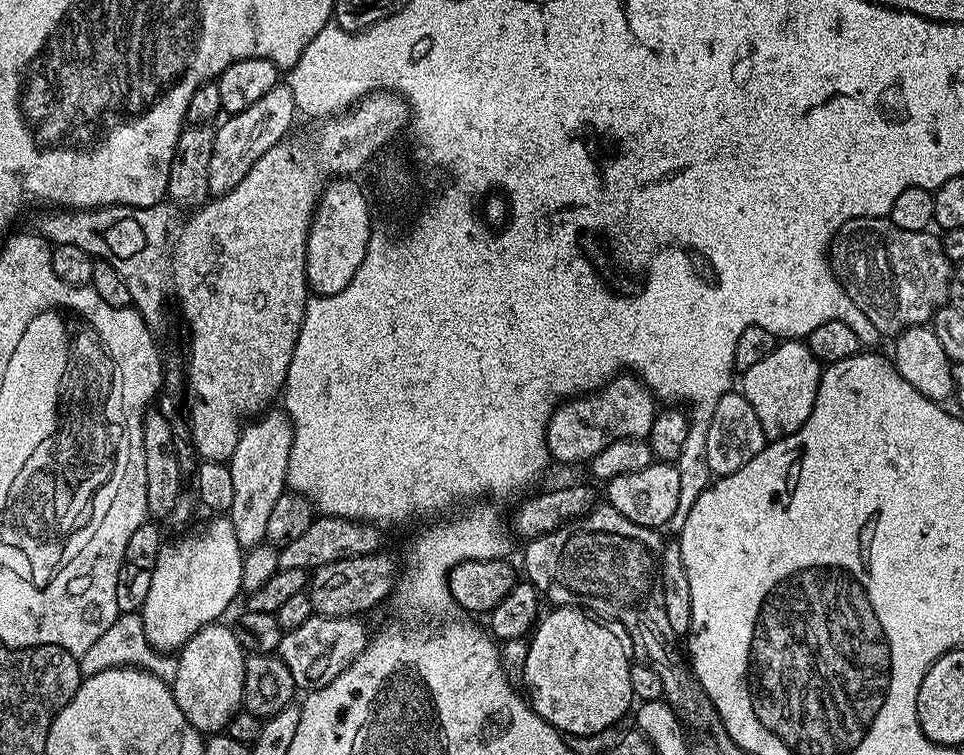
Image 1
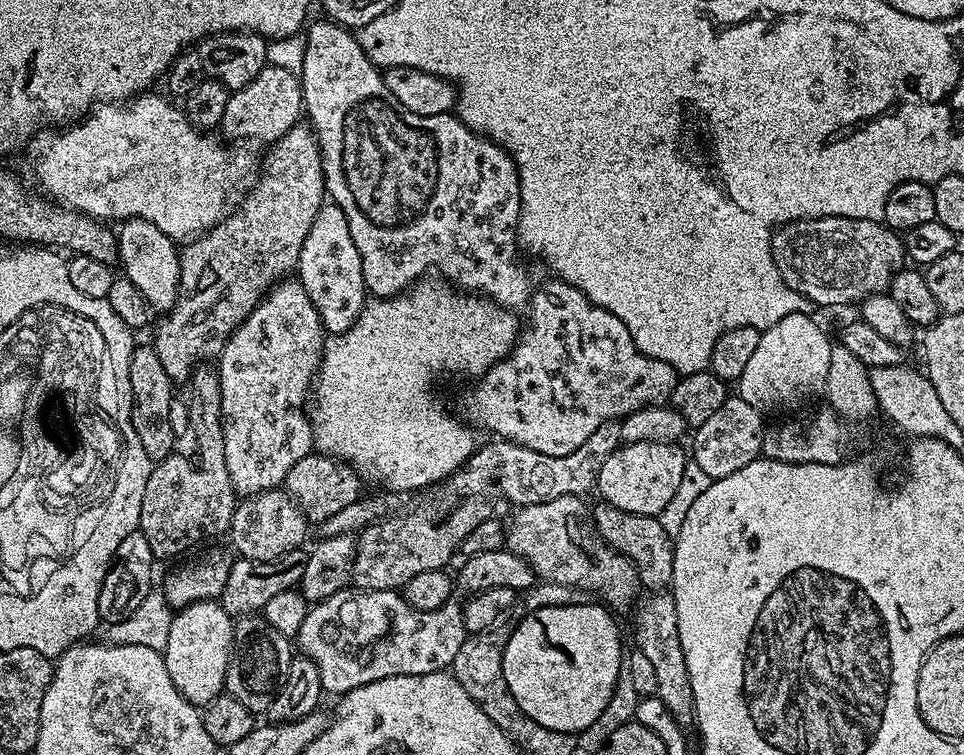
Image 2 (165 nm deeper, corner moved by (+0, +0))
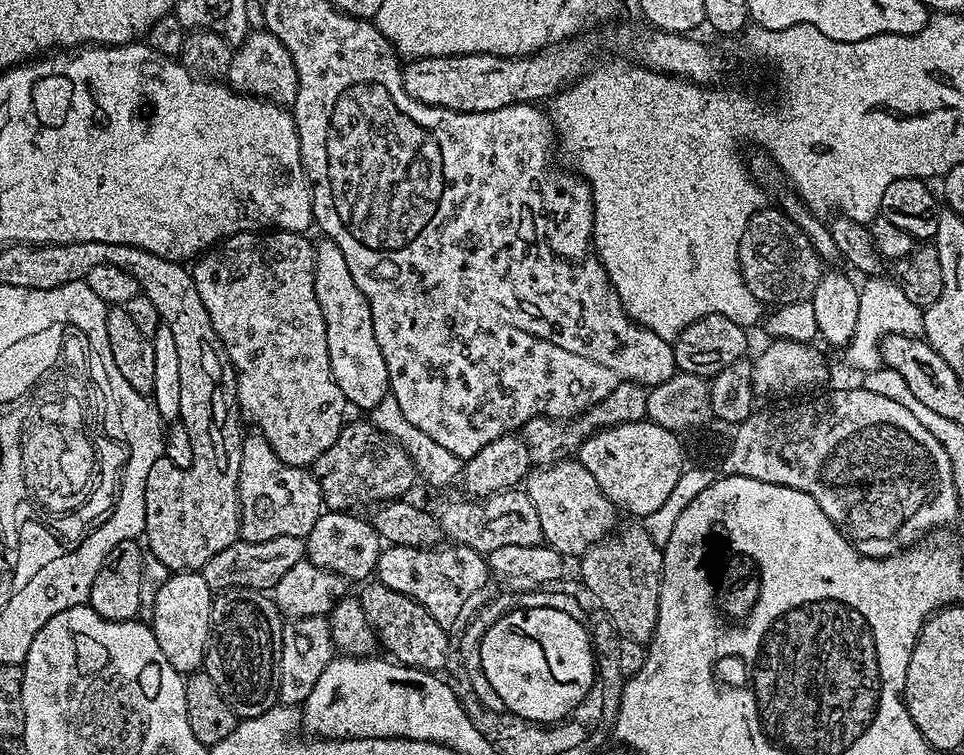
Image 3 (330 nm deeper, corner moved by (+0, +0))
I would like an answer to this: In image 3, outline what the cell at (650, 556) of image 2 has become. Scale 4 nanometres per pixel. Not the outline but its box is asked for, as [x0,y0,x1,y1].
[526,459,618,558]

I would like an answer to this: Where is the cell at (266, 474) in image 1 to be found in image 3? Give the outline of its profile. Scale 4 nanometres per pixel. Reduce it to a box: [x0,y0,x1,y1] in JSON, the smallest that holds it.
[191,230,346,468]

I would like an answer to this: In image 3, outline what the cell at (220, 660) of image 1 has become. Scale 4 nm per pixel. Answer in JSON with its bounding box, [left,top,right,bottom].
[150,570,213,674]

